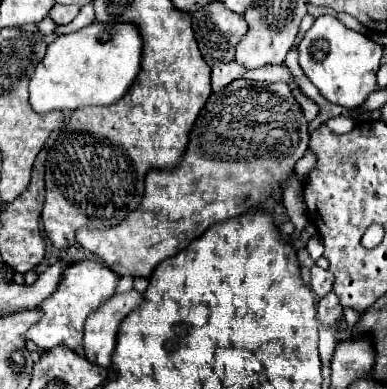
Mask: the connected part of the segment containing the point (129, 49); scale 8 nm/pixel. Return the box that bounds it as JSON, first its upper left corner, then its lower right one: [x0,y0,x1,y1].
[29,22,143,114]

